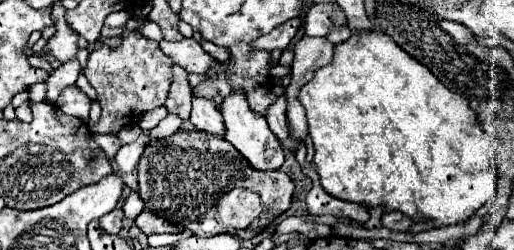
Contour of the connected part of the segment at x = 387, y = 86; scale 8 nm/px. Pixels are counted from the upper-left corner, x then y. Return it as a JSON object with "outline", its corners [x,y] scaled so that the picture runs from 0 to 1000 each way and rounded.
{"outline":[[[689,124],[673,164],[650,180],[650,236],[642,260],[623,268],[611,308],[584,356],[580,380],[588,428],[595,436],[599,508],[603,508],[603,556],[611,572],[611,652],[619,668],[619,708],[634,772],[646,788],[669,796],[669,804],[693,804],[708,812],[712,828],[747,820],[747,844],[782,844],[786,860],[798,860],[805,876],[844,876],[856,900],[883,900],[895,884],[907,884],[930,828],[949,812],[967,764],[969,688],[961,676],[957,620],[961,620],[961,564],[957,540],[938,516],[930,492],[930,468],[914,436],[911,404],[895,388],[891,372],[875,364],[852,316],[840,300],[833,268],[805,244],[802,220],[794,220],[759,140],[743,124]]]}

